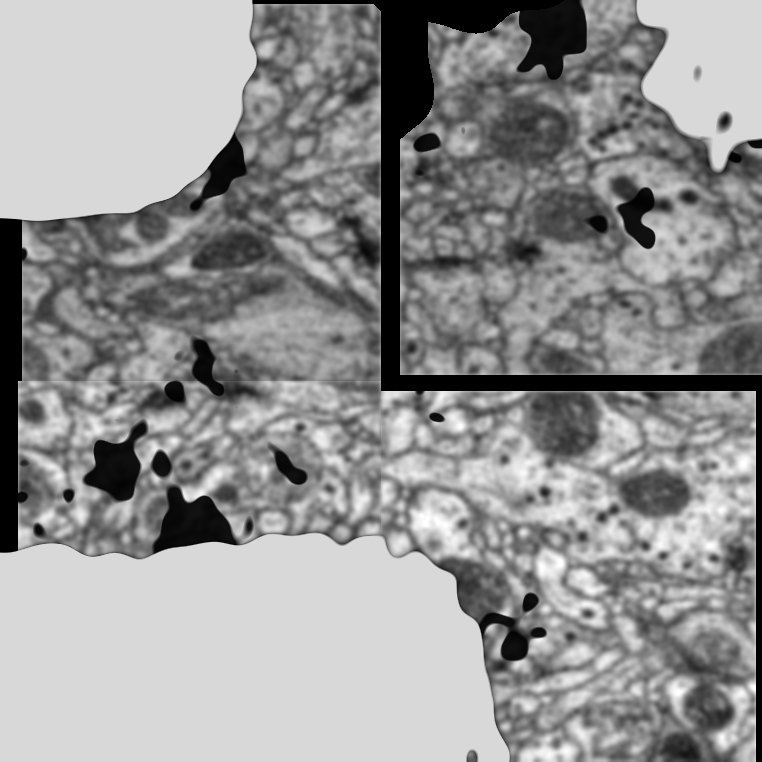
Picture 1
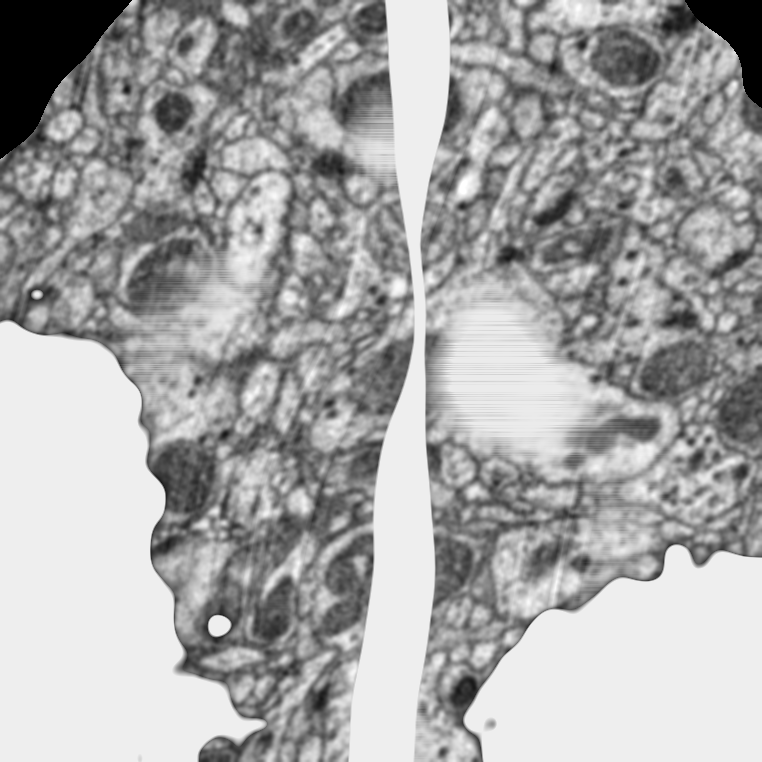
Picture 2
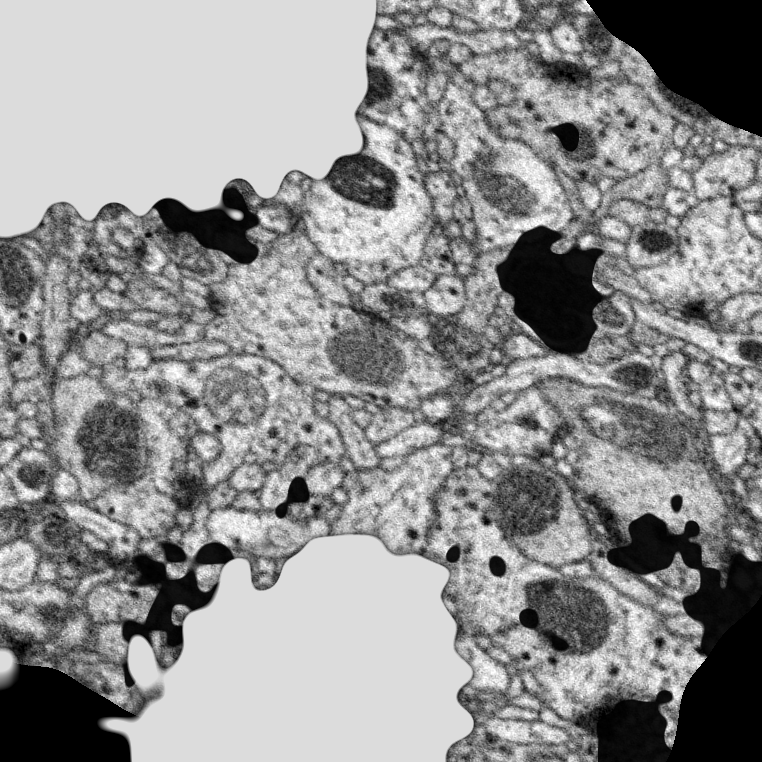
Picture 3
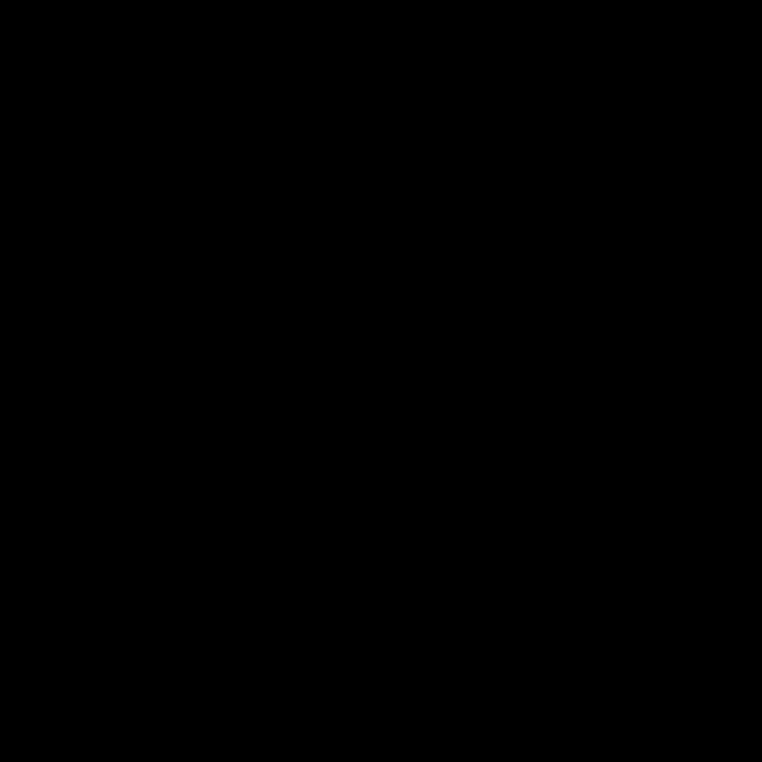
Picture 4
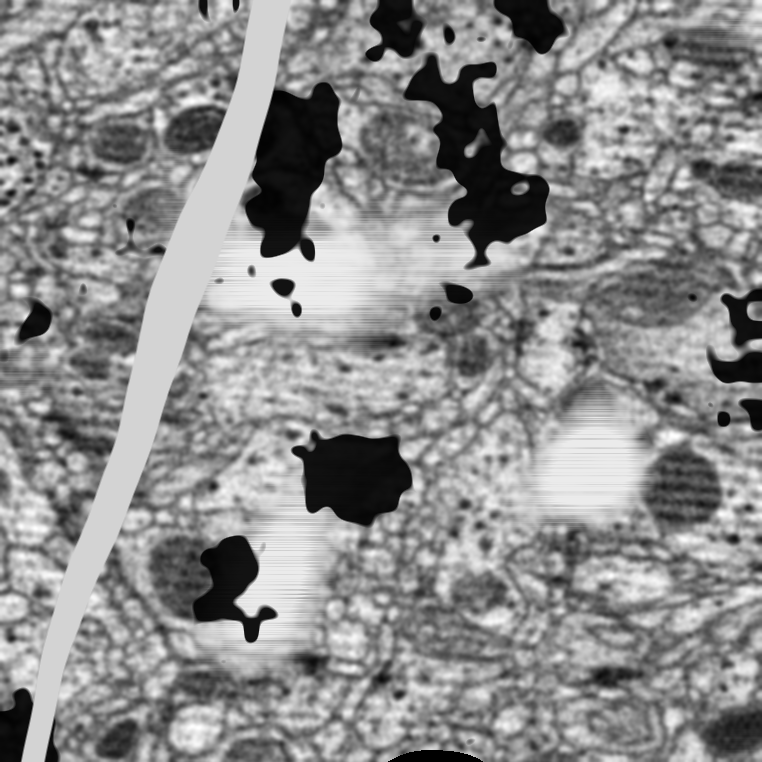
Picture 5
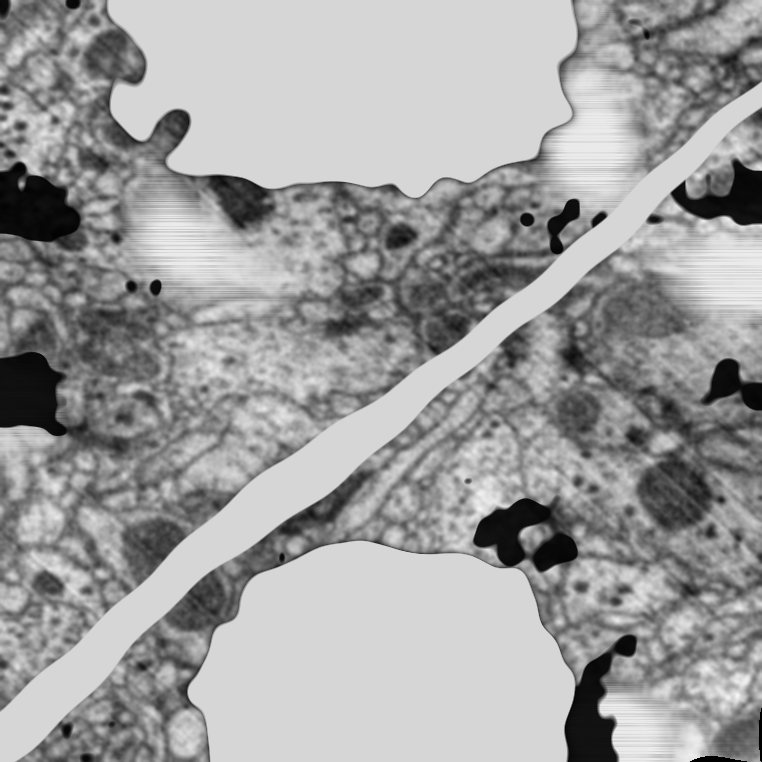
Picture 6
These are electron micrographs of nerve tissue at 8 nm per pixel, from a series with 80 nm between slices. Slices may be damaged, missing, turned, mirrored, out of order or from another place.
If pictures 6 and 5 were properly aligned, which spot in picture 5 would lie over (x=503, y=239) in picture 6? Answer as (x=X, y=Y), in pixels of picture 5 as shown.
(x=526, y=253)

